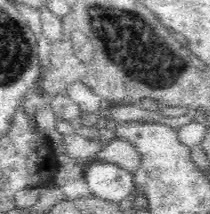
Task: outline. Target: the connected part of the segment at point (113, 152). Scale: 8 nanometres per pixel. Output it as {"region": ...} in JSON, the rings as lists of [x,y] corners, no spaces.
{"region":[[[106,135],[104,146],[96,154],[94,162],[116,164],[133,174],[138,170],[142,159],[140,159],[140,153],[136,151],[136,147],[132,143],[123,139],[117,139],[111,135]]]}

